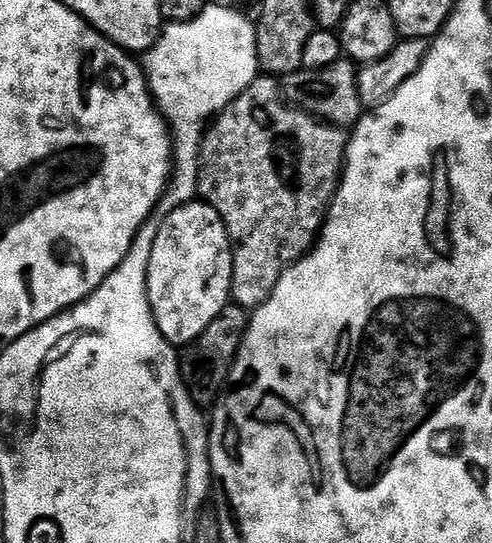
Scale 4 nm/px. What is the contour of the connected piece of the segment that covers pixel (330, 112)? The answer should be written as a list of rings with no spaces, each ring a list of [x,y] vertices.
[[[344,56],[334,64],[330,64],[330,68],[317,70],[301,68],[295,70],[293,74],[283,75],[282,93],[288,105],[312,114],[321,122],[327,122],[329,126],[351,128],[366,110],[366,103],[360,97],[357,63]]]

